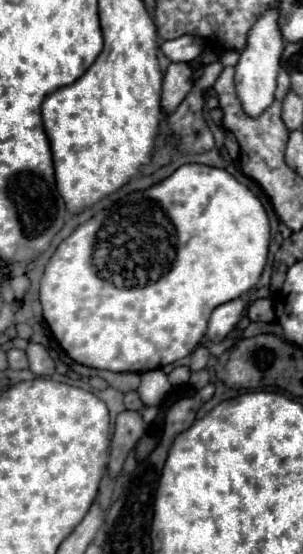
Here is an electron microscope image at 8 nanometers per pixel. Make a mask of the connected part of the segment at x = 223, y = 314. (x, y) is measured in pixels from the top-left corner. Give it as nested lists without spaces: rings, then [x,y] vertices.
[[[234,299],[234,301],[228,301],[228,303],[216,307],[208,321],[206,337],[214,343],[222,341],[234,329],[234,325],[242,319],[244,309],[246,309],[246,303],[242,299]]]

